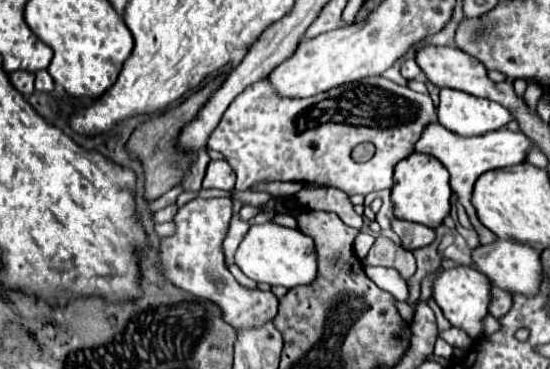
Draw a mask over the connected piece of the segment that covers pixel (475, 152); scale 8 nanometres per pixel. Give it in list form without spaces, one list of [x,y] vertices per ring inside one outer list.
[[[432,122],[432,124],[428,124],[424,128],[422,138],[416,144],[416,152],[424,152],[424,154],[430,154],[430,156],[436,156],[442,162],[442,166],[450,172],[450,188],[458,194],[458,200],[462,202],[471,224],[480,237],[481,244],[492,243],[496,239],[496,235],[481,224],[470,201],[472,186],[474,186],[476,178],[480,174],[488,172],[488,170],[516,166],[516,164],[524,162],[526,154],[530,152],[530,140],[522,132],[510,132],[508,128],[500,128],[496,132],[488,132],[488,134],[482,134],[482,136],[464,138],[464,136],[458,136],[458,134],[446,130],[438,122]]]

